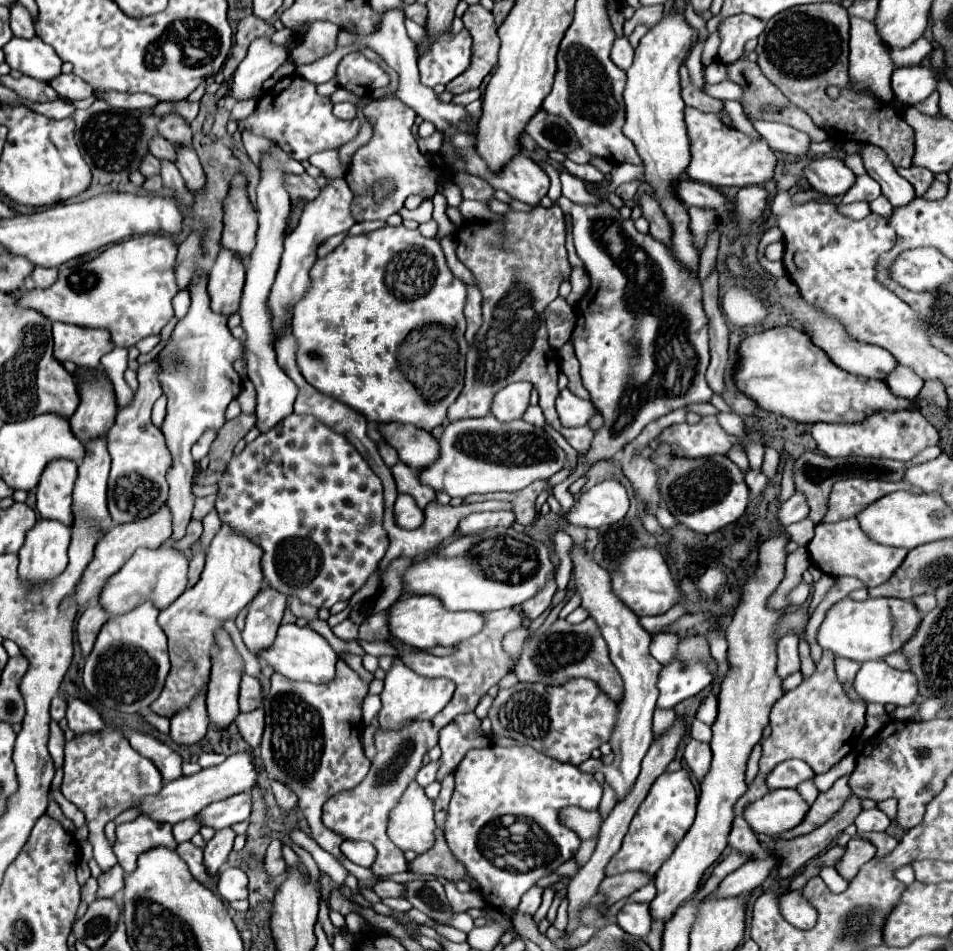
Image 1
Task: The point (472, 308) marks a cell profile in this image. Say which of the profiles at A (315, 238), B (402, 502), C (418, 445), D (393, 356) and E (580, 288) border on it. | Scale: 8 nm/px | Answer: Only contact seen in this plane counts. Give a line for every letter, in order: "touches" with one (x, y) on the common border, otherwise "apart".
A: apart
B: apart
C: apart
D: touches (464, 316)
E: apart

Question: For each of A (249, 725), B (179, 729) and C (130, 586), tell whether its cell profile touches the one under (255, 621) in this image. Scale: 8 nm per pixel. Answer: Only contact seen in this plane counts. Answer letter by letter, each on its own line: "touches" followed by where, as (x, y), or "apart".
A: apart
B: apart
C: apart

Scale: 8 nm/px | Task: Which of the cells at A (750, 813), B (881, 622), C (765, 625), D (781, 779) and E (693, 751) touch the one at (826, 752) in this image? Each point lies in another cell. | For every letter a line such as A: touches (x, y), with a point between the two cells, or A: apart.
A: touches (743, 815)
B: touches (830, 651)
C: touches (733, 813)
D: touches (789, 759)
E: apart

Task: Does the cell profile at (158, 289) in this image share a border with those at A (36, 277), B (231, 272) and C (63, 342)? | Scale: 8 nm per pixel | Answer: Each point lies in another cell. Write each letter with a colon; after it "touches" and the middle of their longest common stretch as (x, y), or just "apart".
A: touches (43, 287)
B: apart
C: touches (87, 327)

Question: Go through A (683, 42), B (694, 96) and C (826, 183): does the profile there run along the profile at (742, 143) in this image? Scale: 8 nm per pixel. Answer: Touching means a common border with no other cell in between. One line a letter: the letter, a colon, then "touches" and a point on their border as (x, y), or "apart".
A: touches (690, 142)
B: touches (702, 111)
C: apart

